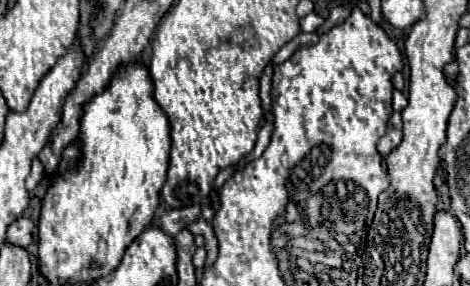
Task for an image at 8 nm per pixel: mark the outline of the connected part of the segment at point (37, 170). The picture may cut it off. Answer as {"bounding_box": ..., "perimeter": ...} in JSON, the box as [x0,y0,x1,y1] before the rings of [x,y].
{"bounding_box":[26,157,45,192],"perimeter":[[[36,157],[31,164],[31,172],[26,180],[27,190],[30,192],[38,185],[38,183],[44,178],[45,170],[42,162]]]}

